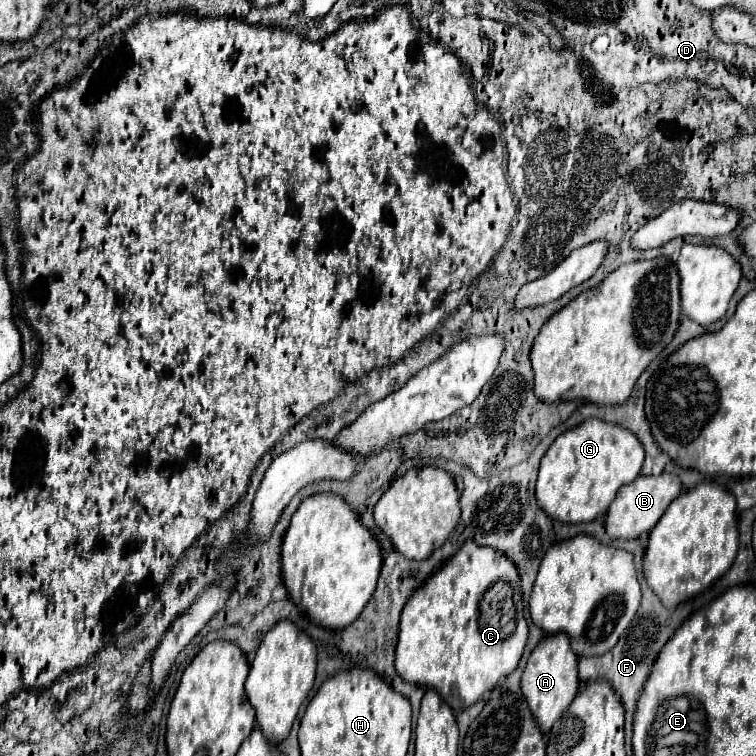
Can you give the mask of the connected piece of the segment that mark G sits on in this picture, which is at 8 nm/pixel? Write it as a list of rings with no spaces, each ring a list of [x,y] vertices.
[[[595,417],[585,419],[575,429],[559,435],[541,459],[535,491],[537,503],[549,517],[563,523],[593,521],[607,511],[621,485],[639,477],[643,457],[643,445],[631,431]]]

